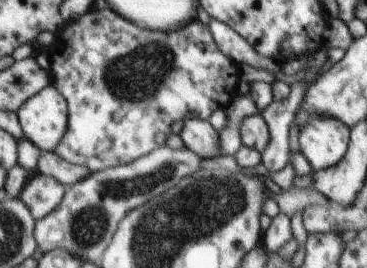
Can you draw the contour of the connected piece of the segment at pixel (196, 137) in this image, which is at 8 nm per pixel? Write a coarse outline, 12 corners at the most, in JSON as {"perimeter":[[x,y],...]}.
{"perimeter":[[185,119],[180,137],[201,158],[218,155],[220,137],[209,120]]}

